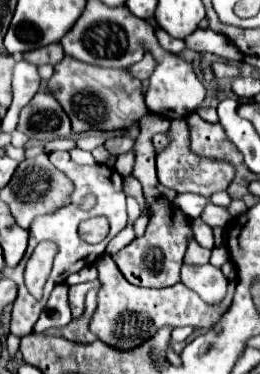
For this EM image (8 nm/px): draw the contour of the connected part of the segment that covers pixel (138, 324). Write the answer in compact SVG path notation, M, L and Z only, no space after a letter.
M103 254L95 262L99 270L101 290L97 294L97 310L91 318L91 332L97 334L99 340L103 340L105 344L113 348L121 348L121 350L135 348L137 344L143 344L149 336L153 336L163 326L175 326L175 328L197 326L199 330L209 330L223 318L223 314L231 306L231 300L233 300L231 292L219 306L211 306L211 304L205 304L193 290L185 288L181 282L169 288L159 288L159 290L133 286L123 278L119 268L107 260L111 260L111 256Z

